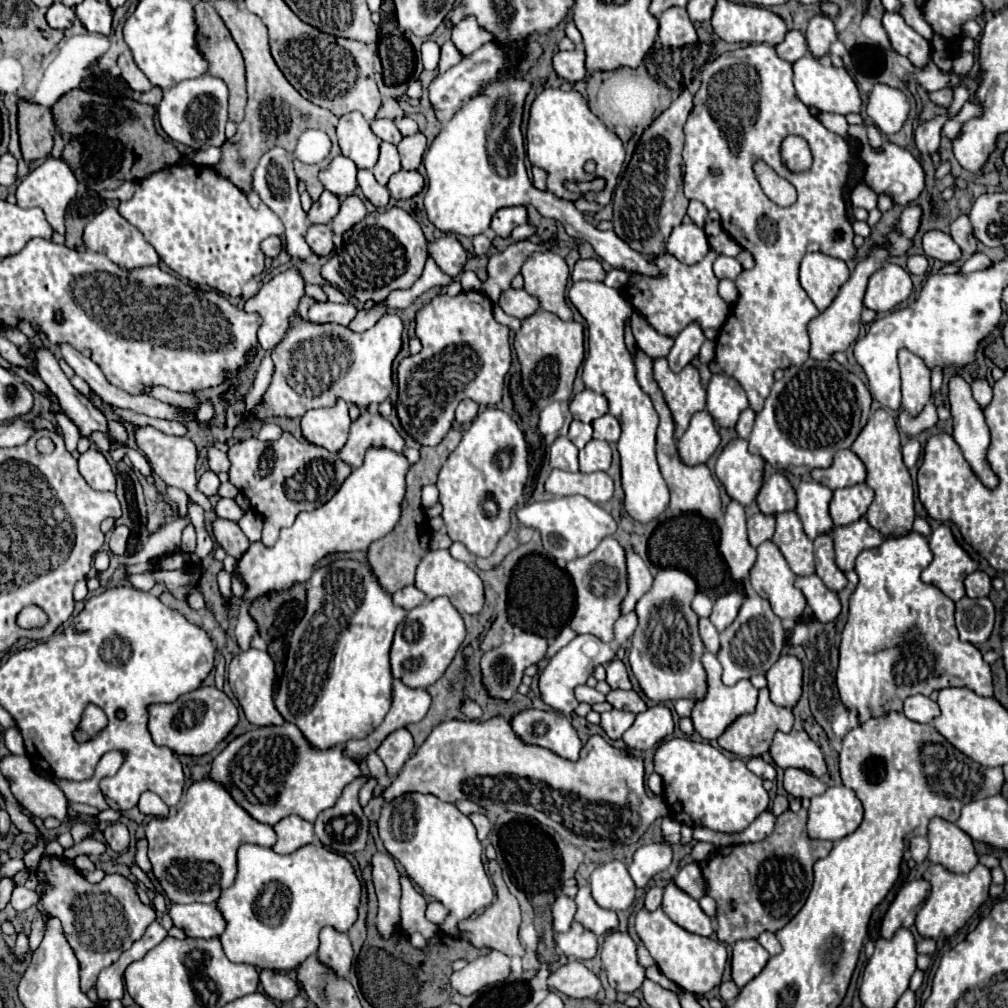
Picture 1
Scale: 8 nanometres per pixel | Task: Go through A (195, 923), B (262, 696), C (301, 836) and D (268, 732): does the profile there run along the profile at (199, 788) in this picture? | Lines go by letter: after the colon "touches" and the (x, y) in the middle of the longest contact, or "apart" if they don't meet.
A: touches (193, 902)
B: apart
C: touches (275, 835)
D: touches (238, 803)

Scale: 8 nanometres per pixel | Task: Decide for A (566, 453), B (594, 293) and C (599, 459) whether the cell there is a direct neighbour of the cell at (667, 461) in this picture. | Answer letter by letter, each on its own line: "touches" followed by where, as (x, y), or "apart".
A: apart
B: touches (656, 431)
C: apart

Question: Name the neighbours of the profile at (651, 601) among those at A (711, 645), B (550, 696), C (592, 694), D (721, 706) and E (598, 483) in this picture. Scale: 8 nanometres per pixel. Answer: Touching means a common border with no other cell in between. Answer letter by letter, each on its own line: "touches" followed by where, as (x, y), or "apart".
A: touches (699, 635)
B: touches (636, 625)
C: apart
D: touches (706, 677)
E: apart

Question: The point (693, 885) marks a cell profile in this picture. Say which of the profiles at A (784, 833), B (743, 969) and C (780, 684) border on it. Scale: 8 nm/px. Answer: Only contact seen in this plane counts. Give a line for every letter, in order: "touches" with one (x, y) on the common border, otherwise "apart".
A: touches (703, 879)
B: apart
C: apart

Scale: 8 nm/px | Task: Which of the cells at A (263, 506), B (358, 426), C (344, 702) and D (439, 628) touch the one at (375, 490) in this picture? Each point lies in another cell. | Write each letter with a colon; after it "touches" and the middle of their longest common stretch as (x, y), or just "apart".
A: touches (306, 510)
B: touches (376, 447)
C: touches (310, 577)
D: apart

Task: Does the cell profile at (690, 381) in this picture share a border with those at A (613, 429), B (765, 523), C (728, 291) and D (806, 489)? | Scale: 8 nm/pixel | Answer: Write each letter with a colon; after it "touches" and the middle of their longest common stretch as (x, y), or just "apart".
A: apart
B: apart
C: apart
D: apart

